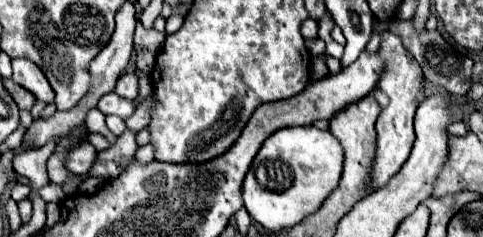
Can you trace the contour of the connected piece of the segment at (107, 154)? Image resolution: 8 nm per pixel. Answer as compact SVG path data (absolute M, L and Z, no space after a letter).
M125 130L125 132L117 138L117 142L115 142L111 148L107 148L105 152L99 152L97 158L99 158L99 160L117 162L122 169L125 170L131 160L131 156L133 156L135 150L137 150L137 140L135 140L135 136L137 136L135 132Z

